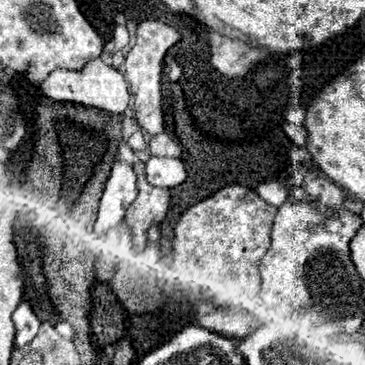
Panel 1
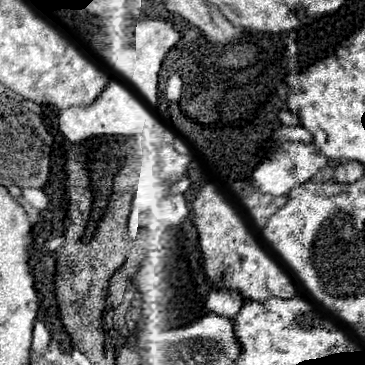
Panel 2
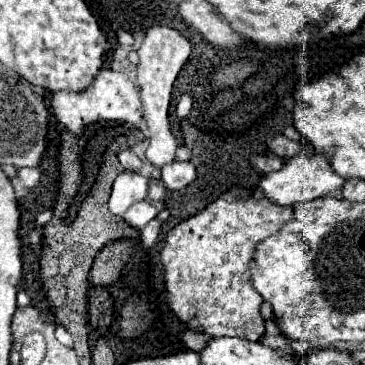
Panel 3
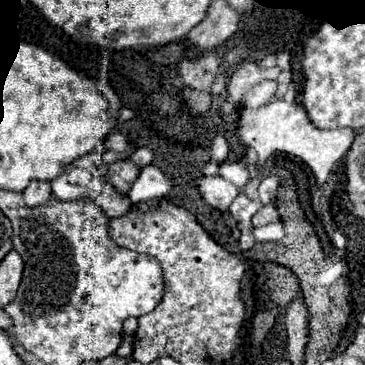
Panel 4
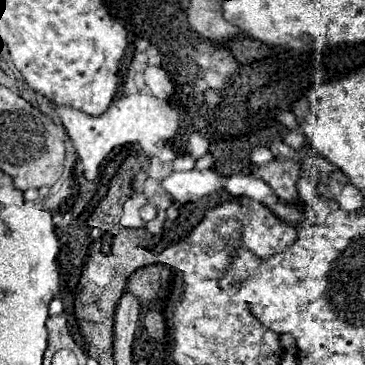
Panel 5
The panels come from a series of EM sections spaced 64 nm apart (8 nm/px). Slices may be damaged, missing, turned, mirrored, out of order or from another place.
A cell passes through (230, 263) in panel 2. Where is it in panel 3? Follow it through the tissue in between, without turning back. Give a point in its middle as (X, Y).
(206, 261)

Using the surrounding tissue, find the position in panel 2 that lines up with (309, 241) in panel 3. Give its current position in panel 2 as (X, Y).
(306, 226)

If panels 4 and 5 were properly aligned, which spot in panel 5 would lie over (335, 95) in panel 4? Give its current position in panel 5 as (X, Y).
(84, 77)

